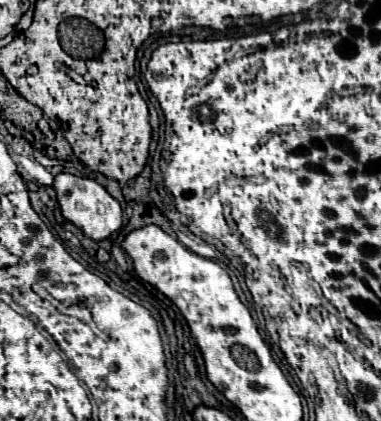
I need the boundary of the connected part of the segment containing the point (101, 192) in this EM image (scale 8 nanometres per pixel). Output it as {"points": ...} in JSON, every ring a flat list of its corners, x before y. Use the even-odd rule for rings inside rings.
{"points":[[60,174,54,180,54,190,56,190,56,196,58,196,62,216,68,218,74,226,78,226,94,242,106,240,122,228,122,208,120,208,120,204,98,182,94,182,90,178,72,176,72,174]]}

